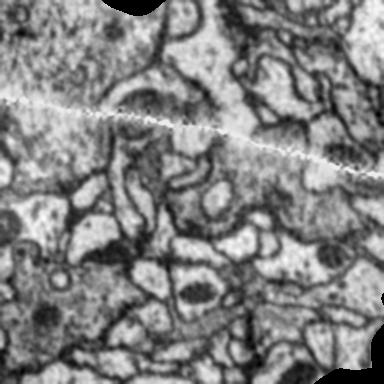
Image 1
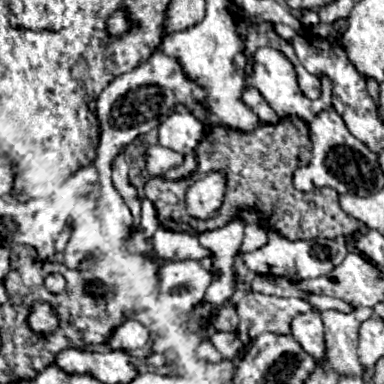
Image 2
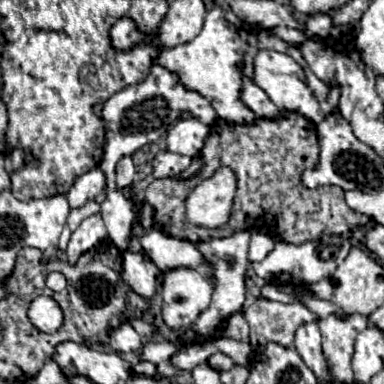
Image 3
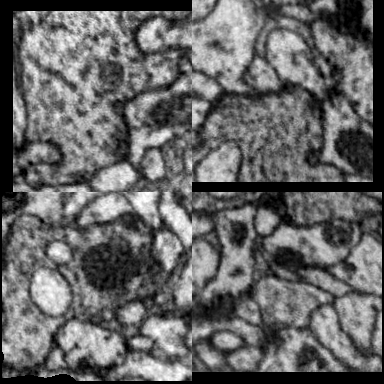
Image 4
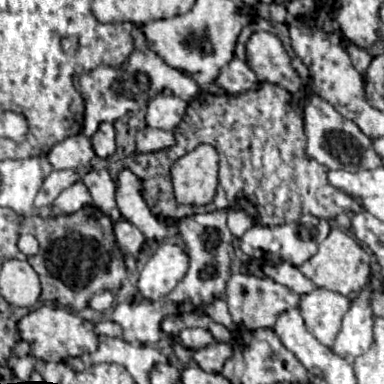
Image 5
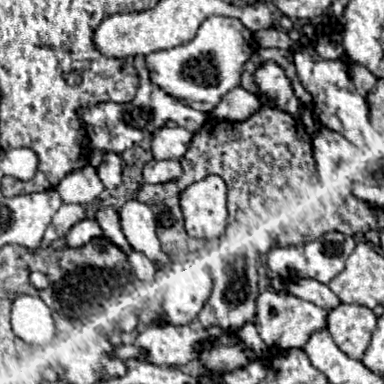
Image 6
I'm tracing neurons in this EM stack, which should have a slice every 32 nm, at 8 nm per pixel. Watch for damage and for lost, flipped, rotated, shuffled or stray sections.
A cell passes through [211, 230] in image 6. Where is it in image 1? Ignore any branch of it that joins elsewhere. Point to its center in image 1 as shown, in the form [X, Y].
[217, 200]

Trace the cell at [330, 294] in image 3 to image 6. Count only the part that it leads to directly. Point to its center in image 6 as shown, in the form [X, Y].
[369, 280]

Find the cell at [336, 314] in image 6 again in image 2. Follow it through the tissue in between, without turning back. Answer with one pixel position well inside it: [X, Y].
[342, 327]

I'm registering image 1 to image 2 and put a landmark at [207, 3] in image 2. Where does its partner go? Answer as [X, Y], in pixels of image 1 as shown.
[204, 13]

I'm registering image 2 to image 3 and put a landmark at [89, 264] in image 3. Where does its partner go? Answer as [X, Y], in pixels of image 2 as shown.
[93, 265]

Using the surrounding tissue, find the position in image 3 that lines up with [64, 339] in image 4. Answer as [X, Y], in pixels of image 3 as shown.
[58, 356]

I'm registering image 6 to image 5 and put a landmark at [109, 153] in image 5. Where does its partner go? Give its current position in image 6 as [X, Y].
[117, 186]

